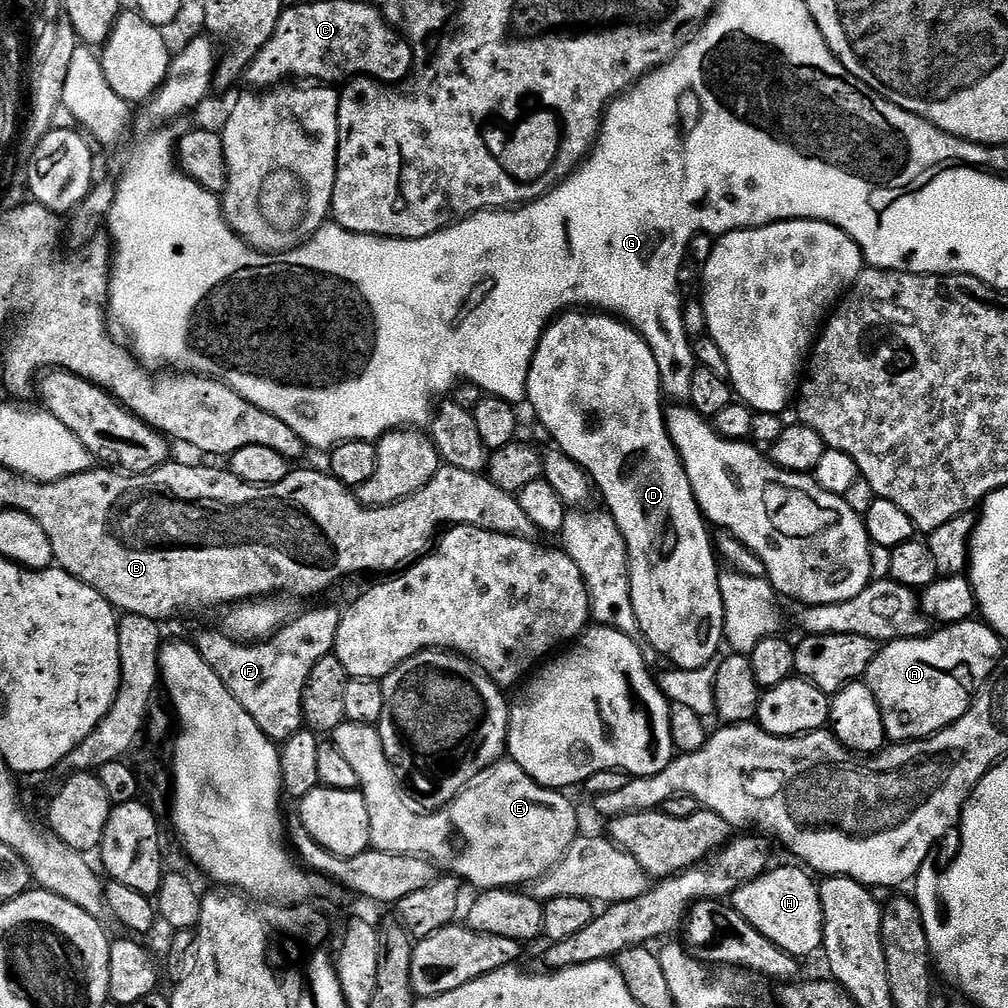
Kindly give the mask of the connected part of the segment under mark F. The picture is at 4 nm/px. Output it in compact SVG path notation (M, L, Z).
M312 608L300 617L289 619L263 642L241 642L231 640L223 631L200 632L194 637L202 658L222 678L226 690L242 702L242 706L258 722L258 726L273 742L289 740L304 724L302 694L310 678L310 670L322 662L322 658L333 655L338 638L338 626L342 612L336 608Z

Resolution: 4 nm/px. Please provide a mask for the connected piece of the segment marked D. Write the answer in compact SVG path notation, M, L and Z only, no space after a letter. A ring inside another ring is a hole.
M569 310L556 317L549 323L547 330L542 334L540 345L532 359L532 365L528 371L528 398L527 403L532 404L540 424L556 439L555 447L564 452L576 464L580 465L591 479L597 493L604 495L607 511L616 520L620 527L622 538L628 547L628 577L632 587L632 601L634 602L634 614L640 623L640 631L660 652L669 665L678 668L701 668L713 663L717 659L716 651L725 643L724 637L724 608L722 594L719 592L719 580L721 569L718 565L718 553L714 547L714 536L706 523L704 514L696 504L696 495L692 492L690 478L684 469L684 463L680 460L678 450L674 442L668 436L668 422L665 413L660 412L660 400L662 392L648 380L636 380L636 360L632 357L632 336L634 329L631 324L612 314L605 314L600 310Z

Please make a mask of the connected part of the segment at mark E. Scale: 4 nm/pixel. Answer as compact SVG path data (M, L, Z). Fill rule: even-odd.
M345 722L331 732L330 740L358 773L358 790L364 796L366 810L370 814L371 847L378 852L393 852L399 856L422 856L425 860L431 860L437 869L461 881L469 880L476 890L531 885L532 881L549 872L564 857L578 835L576 808L564 797L567 795L554 788L545 788L510 758L501 758L478 774L476 780L470 781L468 787L443 808L417 810L396 780L396 771L384 753L379 727Z

